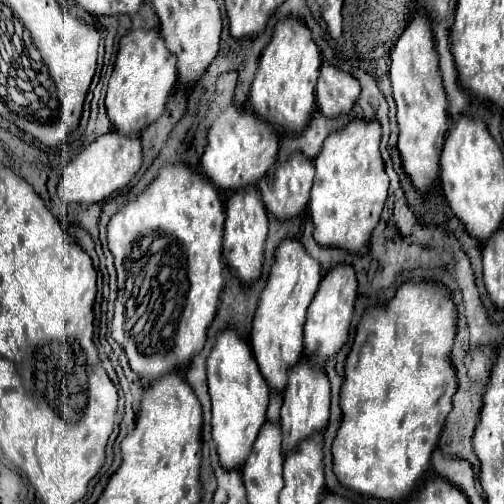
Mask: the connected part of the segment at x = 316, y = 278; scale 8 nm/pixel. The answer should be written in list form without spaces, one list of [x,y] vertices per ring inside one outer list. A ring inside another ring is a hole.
[[[284,240],[276,250],[276,264],[270,270],[266,288],[260,294],[260,304],[252,324],[252,352],[258,360],[260,372],[268,386],[276,392],[284,392],[288,384],[288,372],[302,358],[302,328],[306,320],[306,310],[318,290],[322,280],[322,270],[298,240]]]

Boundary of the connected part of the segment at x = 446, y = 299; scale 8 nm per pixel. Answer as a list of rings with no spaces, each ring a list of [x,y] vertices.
[[[420,282],[420,284],[402,284],[396,292],[396,296],[386,304],[386,308],[376,308],[376,310],[366,310],[358,328],[356,328],[356,336],[354,336],[354,346],[348,354],[346,360],[346,378],[342,384],[342,392],[340,392],[340,406],[342,406],[342,422],[340,428],[334,436],[332,442],[332,462],[334,462],[334,472],[340,480],[342,486],[352,488],[356,492],[368,494],[372,498],[378,500],[390,500],[396,502],[402,496],[410,494],[410,490],[420,482],[422,474],[428,470],[430,466],[430,456],[436,448],[436,442],[440,438],[442,426],[446,422],[446,416],[452,408],[452,396],[456,392],[456,372],[450,364],[450,348],[452,342],[456,338],[456,306],[452,302],[452,296],[446,292],[444,286],[432,284],[432,282]]]

